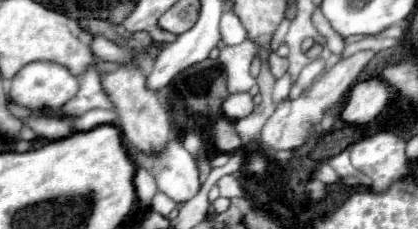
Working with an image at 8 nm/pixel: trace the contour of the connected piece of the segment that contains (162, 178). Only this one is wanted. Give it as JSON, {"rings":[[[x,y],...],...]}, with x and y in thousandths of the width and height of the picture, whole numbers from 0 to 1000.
{"rings":[[[419,594],[395,629],[395,655],[380,655],[376,672],[313,655],[313,690],[371,777],[380,838],[428,891],[457,873],[481,821],[471,716]]]}

